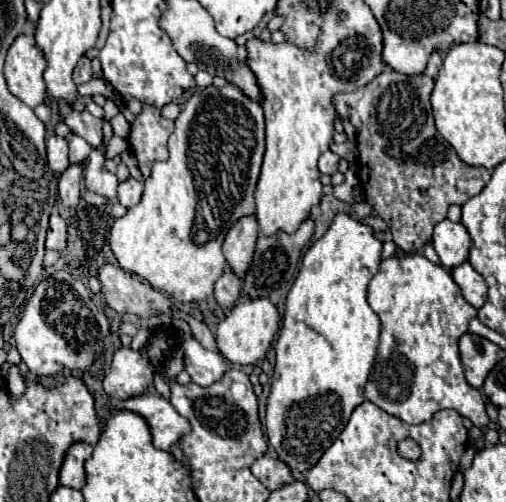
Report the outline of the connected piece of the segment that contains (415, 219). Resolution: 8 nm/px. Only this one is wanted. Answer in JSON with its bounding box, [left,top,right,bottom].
[334,66,490,252]

